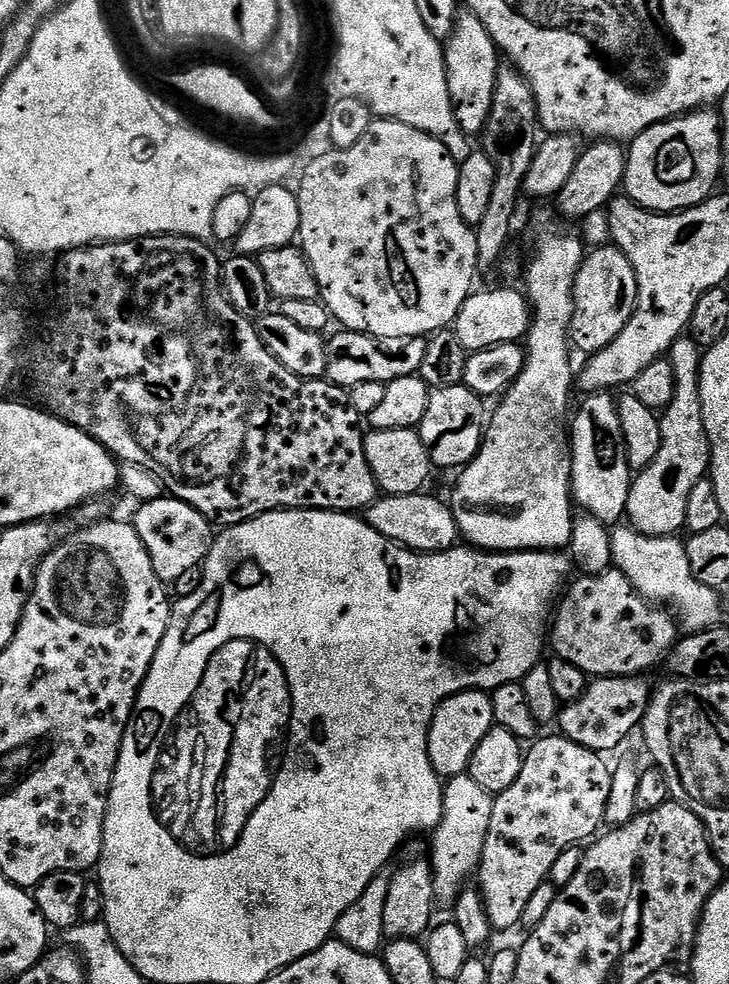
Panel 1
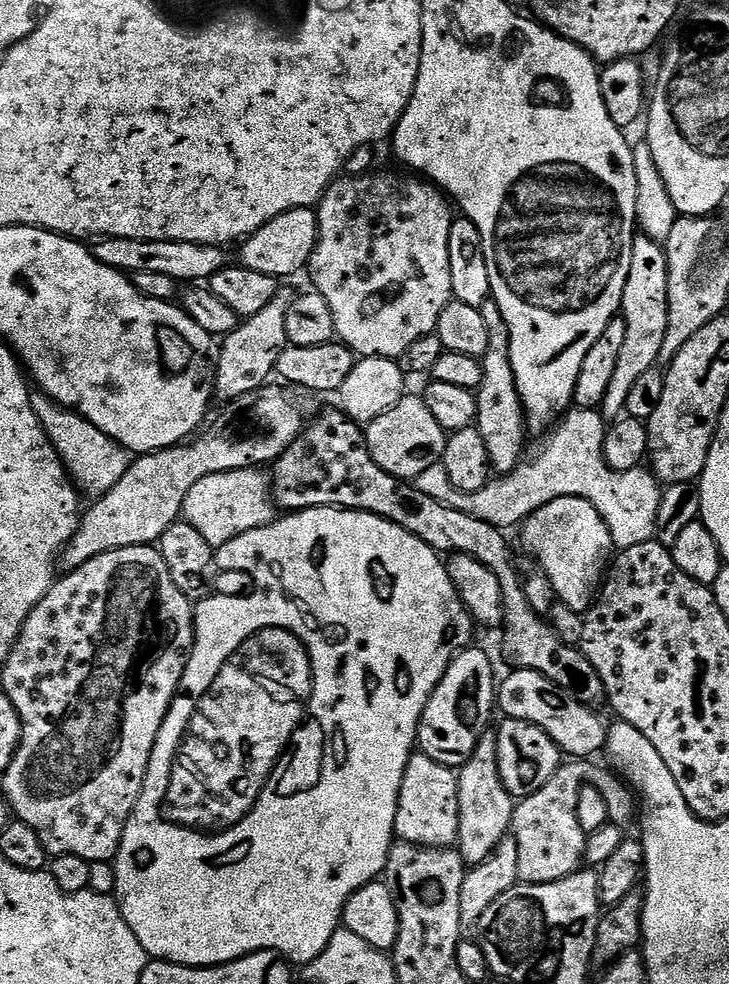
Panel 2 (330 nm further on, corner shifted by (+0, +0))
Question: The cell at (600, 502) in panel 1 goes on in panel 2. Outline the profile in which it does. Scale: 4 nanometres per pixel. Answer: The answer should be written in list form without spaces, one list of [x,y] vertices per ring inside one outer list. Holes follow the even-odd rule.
[[[643,234],[637,235],[630,254],[630,274],[626,274],[626,286],[620,303],[622,319],[626,322],[626,343],[618,353],[618,366],[602,405],[605,421],[611,422],[624,412],[626,398],[634,387],[634,382],[646,370],[657,367],[662,350],[662,342],[666,339],[668,325],[668,263],[663,243],[652,240]]]

